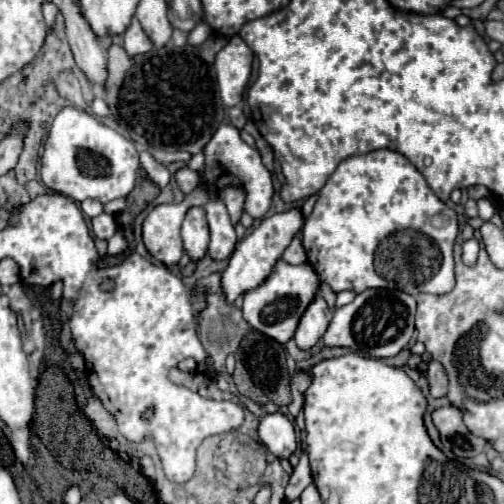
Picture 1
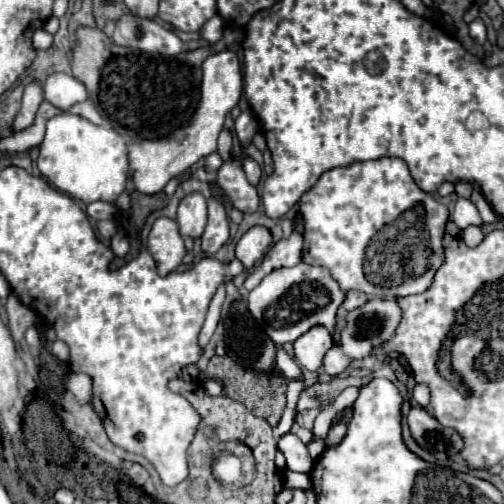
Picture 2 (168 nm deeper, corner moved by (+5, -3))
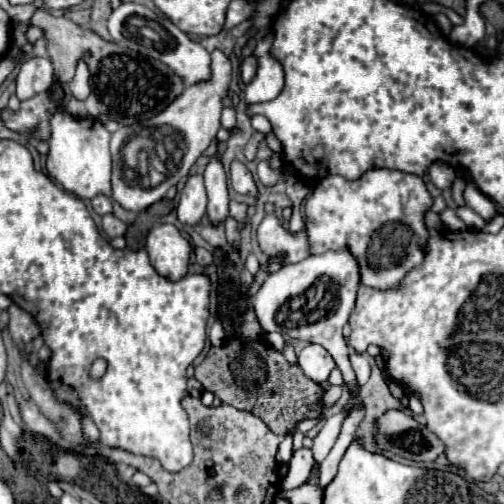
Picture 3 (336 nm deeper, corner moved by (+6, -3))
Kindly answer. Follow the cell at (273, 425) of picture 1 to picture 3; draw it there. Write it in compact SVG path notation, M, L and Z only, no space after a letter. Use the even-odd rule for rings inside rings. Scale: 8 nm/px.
M309 449L295 451L291 457L289 473L283 479L283 489L295 489L295 487L307 483L313 467L315 467L315 461L313 461L313 453Z

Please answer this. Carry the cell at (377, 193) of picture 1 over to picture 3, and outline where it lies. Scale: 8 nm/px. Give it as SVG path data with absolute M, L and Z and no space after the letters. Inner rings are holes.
M371 169L361 179L349 181L341 175L327 175L321 179L313 193L307 197L307 231L311 241L311 253L325 253L333 247L349 247L361 263L361 283L377 289L397 287L405 277L405 271L411 271L425 257L425 239L427 227L423 223L425 211L431 205L431 195L425 187L425 181L411 173L389 171L389 169Z

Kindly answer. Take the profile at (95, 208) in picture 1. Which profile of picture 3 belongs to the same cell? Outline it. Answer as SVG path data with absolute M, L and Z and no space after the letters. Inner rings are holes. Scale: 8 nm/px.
M105 195L93 197L93 199L91 199L91 205L93 205L93 211L99 213L99 215L107 215L107 213L111 213L111 209L113 209L113 201L111 201L109 197L105 197Z

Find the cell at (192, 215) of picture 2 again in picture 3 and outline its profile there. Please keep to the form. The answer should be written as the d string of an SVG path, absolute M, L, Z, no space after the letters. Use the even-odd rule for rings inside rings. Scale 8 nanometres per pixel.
M199 173L189 175L179 197L181 197L179 207L177 207L179 221L185 225L197 225L203 219L205 207L207 207L207 193L205 193L205 185L203 185L203 175L199 175Z

